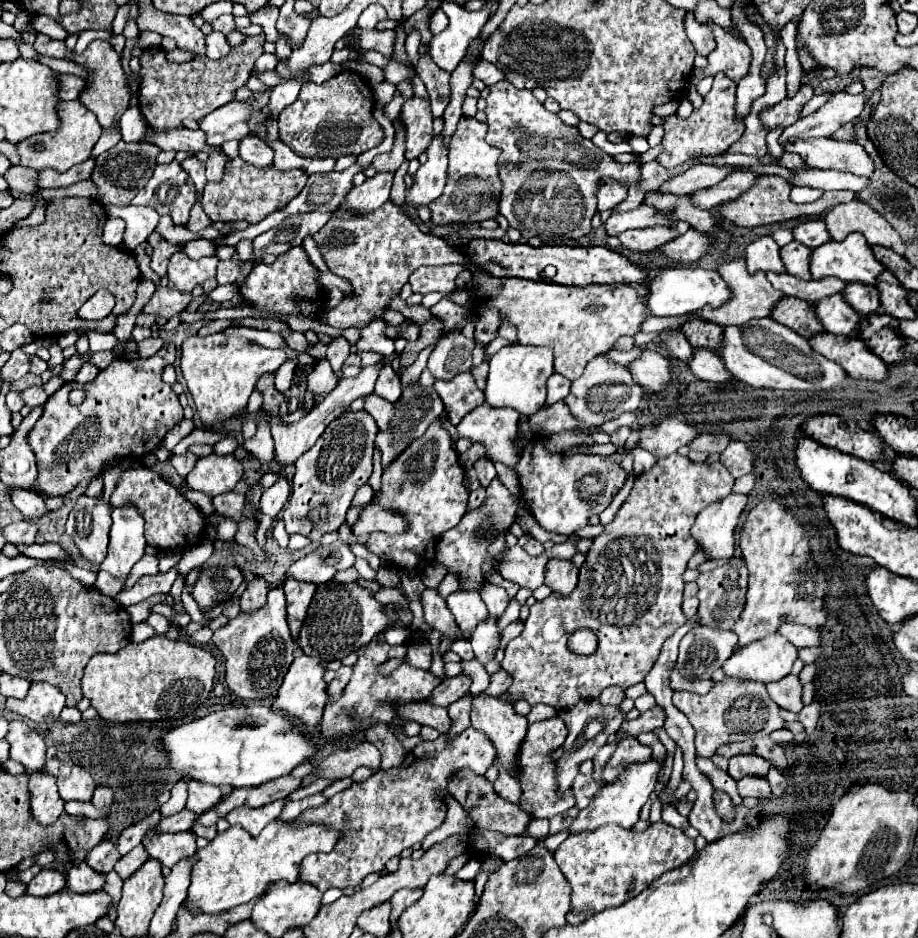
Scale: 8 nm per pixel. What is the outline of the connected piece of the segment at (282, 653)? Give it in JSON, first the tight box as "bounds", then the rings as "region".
{"bounds":[212,587,298,699],"region":[[[282,587],[270,589],[264,607],[230,619],[224,627],[214,631],[212,643],[226,659],[226,685],[242,699],[274,699],[284,681],[288,667],[294,661],[298,641],[292,639],[286,623],[286,599]]]}

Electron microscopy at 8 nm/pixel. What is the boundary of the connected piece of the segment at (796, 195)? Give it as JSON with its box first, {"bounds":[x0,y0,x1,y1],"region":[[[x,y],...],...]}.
{"bounds":[790,187,822,203],"region":[[[792,187],[792,191],[790,191],[790,201],[792,201],[792,203],[810,203],[810,201],[816,201],[820,195],[822,195],[820,189]]]}

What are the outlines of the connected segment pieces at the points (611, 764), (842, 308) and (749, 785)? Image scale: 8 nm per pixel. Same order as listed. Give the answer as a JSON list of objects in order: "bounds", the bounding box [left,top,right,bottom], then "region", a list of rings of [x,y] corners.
[{"bounds":[602,739,652,783],"region":[[[624,739],[622,743],[618,743],[616,751],[612,753],[612,757],[608,759],[608,763],[602,769],[602,779],[606,783],[610,783],[612,779],[616,779],[616,775],[620,771],[624,771],[628,765],[632,763],[644,763],[646,759],[652,757],[652,749],[638,743],[638,739]]]},{"bounds":[816,295,860,335],"region":[[[832,295],[816,303],[816,315],[828,333],[854,335],[860,331],[860,313],[856,313],[842,295]]]},{"bounds":[738,777,770,799],"region":[[[744,777],[738,781],[738,793],[740,797],[756,797],[756,799],[770,799],[770,785],[766,779],[754,779],[754,777]]]}]

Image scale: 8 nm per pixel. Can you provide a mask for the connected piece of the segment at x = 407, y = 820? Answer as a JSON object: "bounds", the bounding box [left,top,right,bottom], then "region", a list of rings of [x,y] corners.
{"bounds":[298,729,496,893],"region":[[[466,729],[462,737],[452,743],[440,735],[436,741],[422,741],[414,747],[406,761],[394,769],[378,771],[362,783],[354,783],[342,793],[328,799],[324,807],[304,811],[298,821],[302,823],[324,823],[338,829],[342,839],[334,845],[330,853],[318,853],[304,859],[300,867],[300,879],[312,883],[322,893],[330,887],[358,887],[366,875],[382,871],[388,859],[398,857],[404,849],[420,845],[422,839],[442,825],[446,817],[446,803],[436,797],[436,789],[446,791],[448,779],[458,769],[472,769],[476,775],[484,775],[496,757],[492,741],[476,731]]]}

